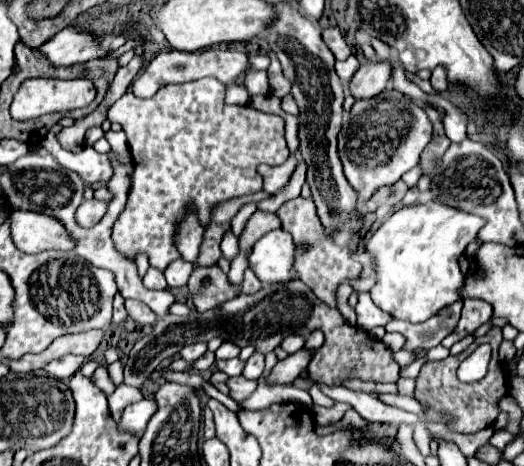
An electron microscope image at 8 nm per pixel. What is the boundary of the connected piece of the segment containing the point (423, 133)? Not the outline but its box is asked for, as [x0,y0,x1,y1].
[338,90,432,206]

